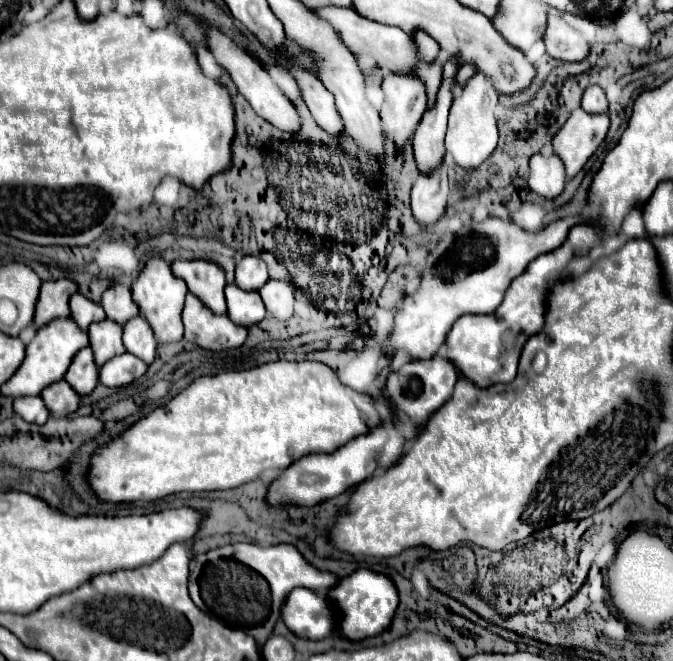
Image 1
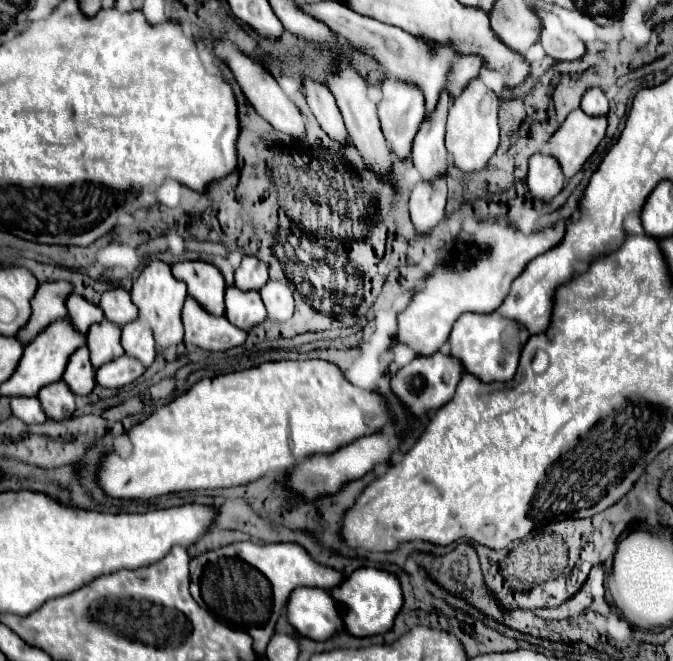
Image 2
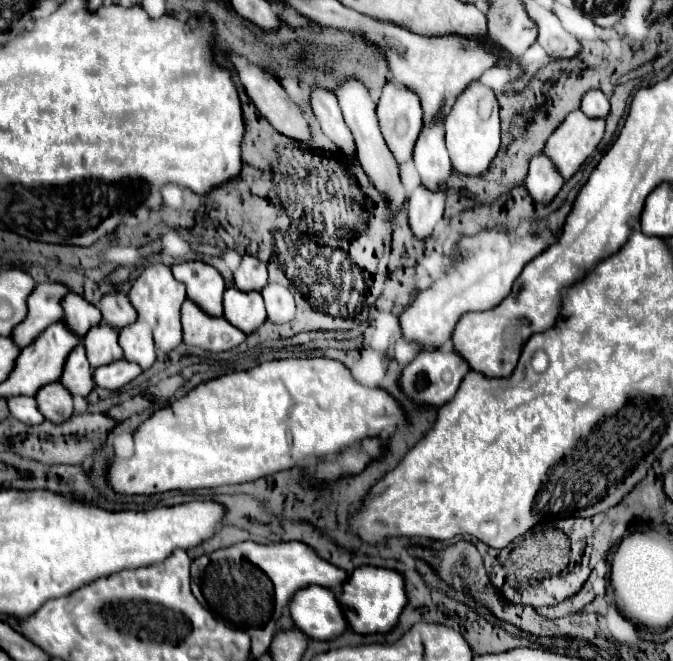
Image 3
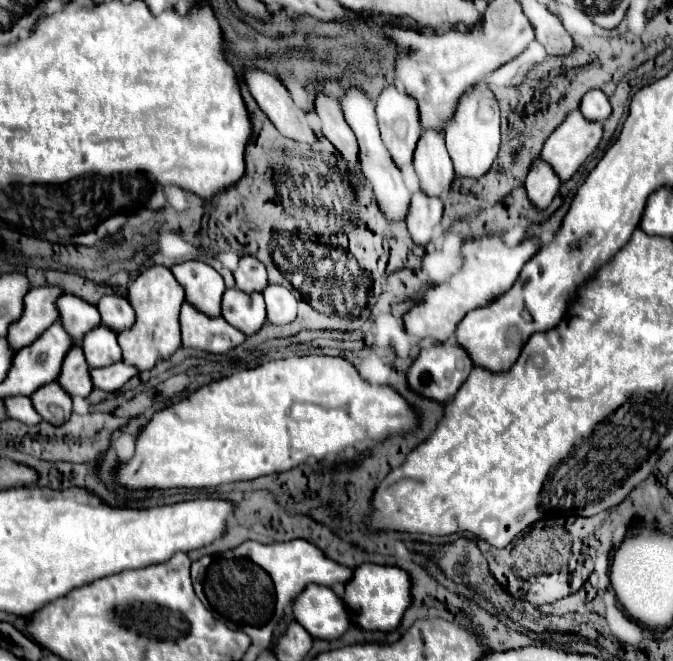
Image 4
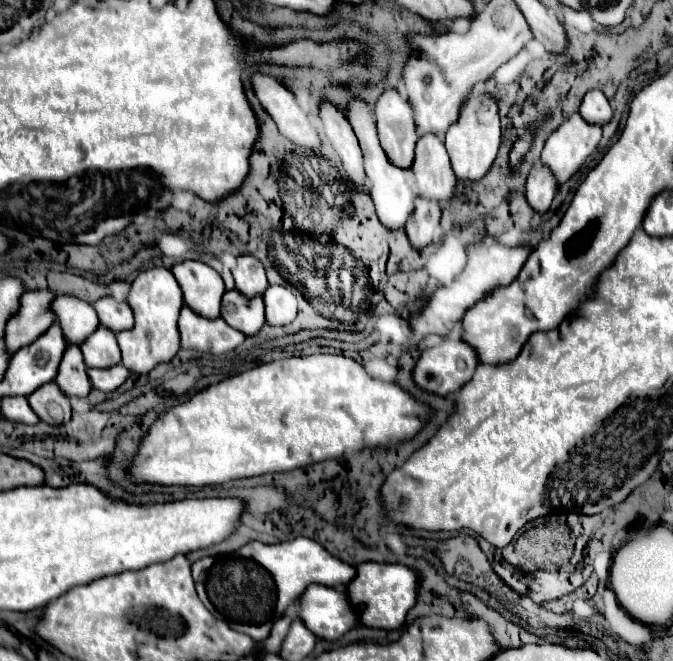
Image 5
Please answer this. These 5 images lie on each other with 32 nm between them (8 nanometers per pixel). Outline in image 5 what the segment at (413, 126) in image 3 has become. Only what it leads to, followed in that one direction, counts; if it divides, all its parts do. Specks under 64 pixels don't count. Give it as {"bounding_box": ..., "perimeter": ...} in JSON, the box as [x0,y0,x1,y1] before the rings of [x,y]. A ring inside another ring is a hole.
{"bounding_box":[376,90,418,170],"perimeter":[[[386,90],[376,102],[376,126],[380,144],[392,166],[408,170],[414,160],[414,148],[418,142],[412,108],[400,92]]]}

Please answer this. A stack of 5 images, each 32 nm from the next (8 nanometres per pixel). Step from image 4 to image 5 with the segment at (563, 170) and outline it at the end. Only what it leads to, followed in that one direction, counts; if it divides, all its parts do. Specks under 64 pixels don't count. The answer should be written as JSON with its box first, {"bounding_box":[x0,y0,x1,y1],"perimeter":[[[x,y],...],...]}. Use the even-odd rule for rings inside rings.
{"bounding_box":[542,114,602,186],"perimeter":[[[572,114],[552,136],[542,150],[542,166],[548,166],[558,186],[562,186],[596,150],[602,138],[602,128],[588,124],[580,114]]]}

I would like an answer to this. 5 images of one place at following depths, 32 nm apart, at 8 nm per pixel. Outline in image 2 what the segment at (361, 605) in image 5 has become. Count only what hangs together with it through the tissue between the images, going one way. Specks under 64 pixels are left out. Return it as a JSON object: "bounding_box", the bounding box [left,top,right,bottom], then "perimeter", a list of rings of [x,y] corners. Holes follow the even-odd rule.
{"bounding_box":[332,568,404,636],"perimeter":[[[376,568],[354,570],[342,582],[342,586],[332,590],[332,596],[336,598],[336,602],[340,606],[344,606],[344,604],[348,606],[348,612],[344,614],[344,624],[352,636],[374,636],[374,622],[366,618],[364,610],[376,610],[376,634],[384,634],[392,628],[392,624],[400,612],[400,604],[404,604],[398,576],[392,572],[386,572],[386,570],[376,570]],[[368,628],[370,628],[370,632],[368,632]]]}

